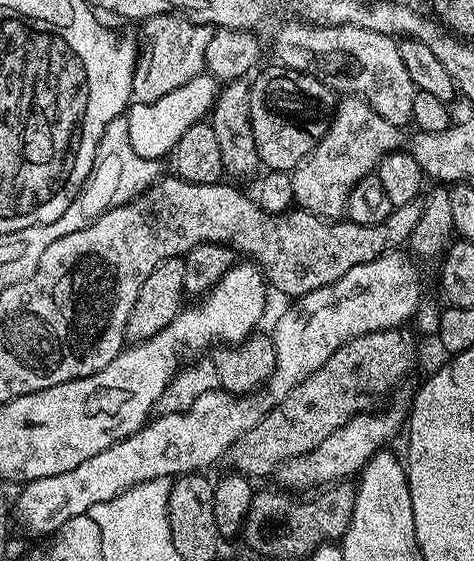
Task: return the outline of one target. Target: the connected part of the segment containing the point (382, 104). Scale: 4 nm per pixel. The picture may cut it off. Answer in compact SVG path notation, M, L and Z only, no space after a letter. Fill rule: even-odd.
M287 19L275 27L271 51L282 66L291 71L328 77L338 69L339 55L343 59L351 59L352 65L359 67L355 75L354 94L366 99L371 108L381 113L381 117L394 127L403 129L411 123L413 97L417 89L413 85L413 77L409 77L405 69L405 61L401 61L398 42L392 36L373 33L373 29L361 29L348 23L322 27L299 19Z

